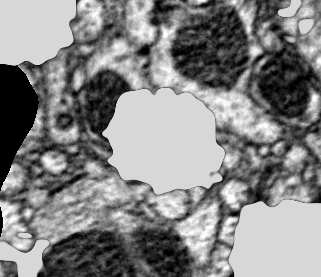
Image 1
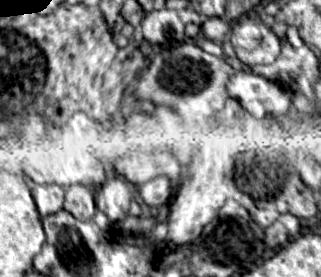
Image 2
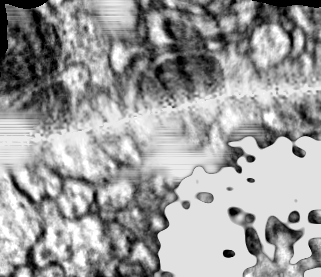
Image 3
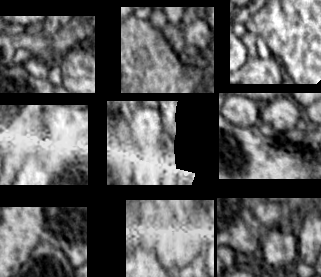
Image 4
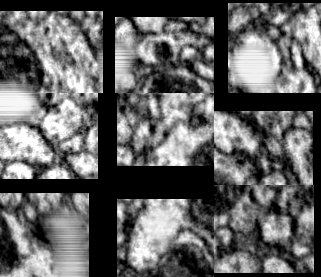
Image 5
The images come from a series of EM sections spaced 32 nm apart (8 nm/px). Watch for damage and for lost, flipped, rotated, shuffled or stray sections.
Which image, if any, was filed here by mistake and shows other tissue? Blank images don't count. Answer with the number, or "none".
none

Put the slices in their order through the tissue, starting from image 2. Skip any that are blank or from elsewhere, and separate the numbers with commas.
2, 5, 4, 1, 3

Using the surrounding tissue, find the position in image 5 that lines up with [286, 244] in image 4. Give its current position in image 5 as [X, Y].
[283, 223]

